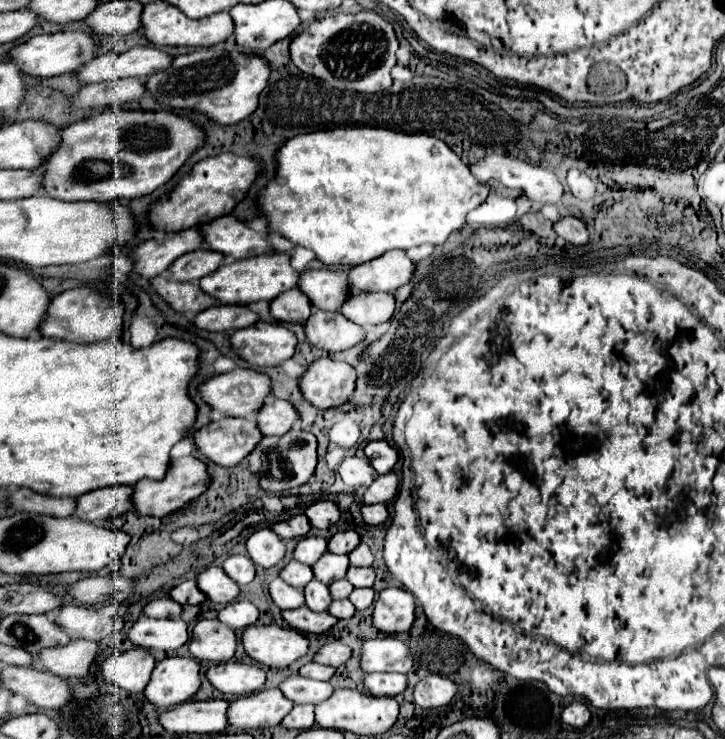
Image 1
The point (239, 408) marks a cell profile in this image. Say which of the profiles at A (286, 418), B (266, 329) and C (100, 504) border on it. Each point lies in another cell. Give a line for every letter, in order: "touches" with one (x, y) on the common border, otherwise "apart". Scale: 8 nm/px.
A: touches (263, 404)
B: touches (251, 366)
C: apart

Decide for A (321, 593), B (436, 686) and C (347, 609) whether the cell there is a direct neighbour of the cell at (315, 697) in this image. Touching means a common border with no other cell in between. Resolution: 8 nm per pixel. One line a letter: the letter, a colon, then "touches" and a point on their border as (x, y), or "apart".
A: apart
B: apart
C: apart

